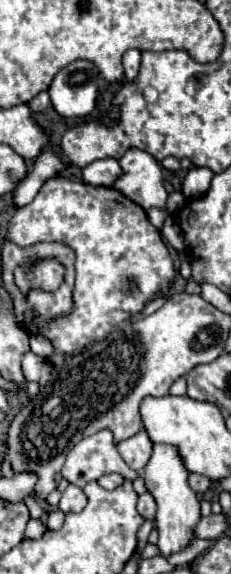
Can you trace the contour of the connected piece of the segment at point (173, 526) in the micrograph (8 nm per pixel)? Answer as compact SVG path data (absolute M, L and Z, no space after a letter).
M153 445L153 455L151 455L149 463L145 465L143 479L145 479L147 491L157 501L157 515L155 515L155 525L159 531L157 547L159 547L161 555L165 555L165 557L179 553L191 545L191 541L195 539L195 527L201 519L201 501L197 499L195 491L191 491L191 487L187 483L187 475L189 475L189 471L185 469L175 447Z

